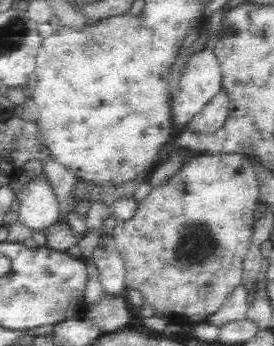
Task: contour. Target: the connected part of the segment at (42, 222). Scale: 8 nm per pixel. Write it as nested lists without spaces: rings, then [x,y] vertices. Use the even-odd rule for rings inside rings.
[[[43,177],[28,182],[18,202],[17,221],[30,230],[44,230],[58,221],[58,201]]]

